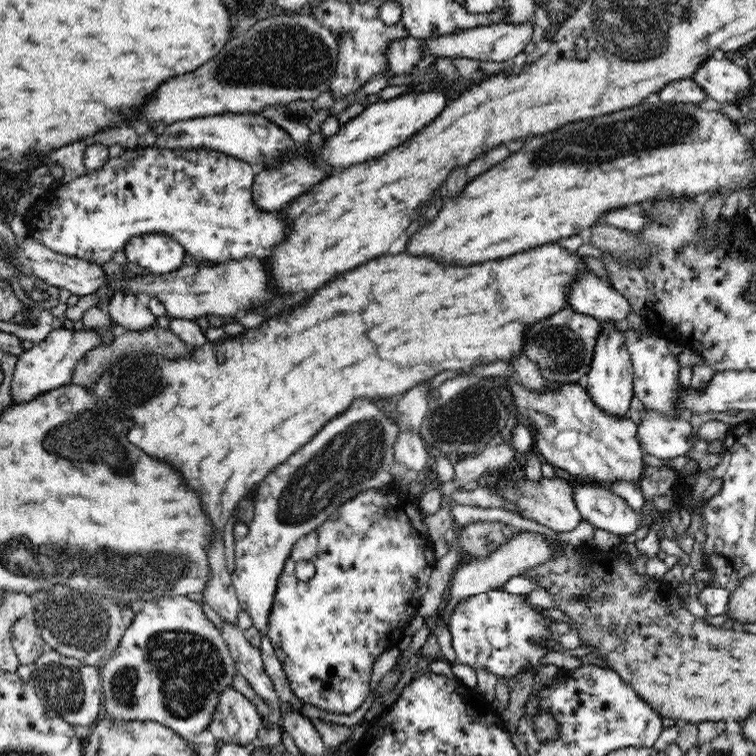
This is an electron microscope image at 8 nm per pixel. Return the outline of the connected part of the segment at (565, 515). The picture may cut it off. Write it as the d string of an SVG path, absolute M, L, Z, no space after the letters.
M542 477L542 480L538 482L530 481L530 479L526 478L519 481L500 478L498 482L496 481L496 484L490 484L488 489L505 498L505 500L509 500L524 518L536 520L536 522L544 524L544 526L554 530L554 532L574 530L583 520L572 498L573 488L570 485L570 481L565 481L560 477Z

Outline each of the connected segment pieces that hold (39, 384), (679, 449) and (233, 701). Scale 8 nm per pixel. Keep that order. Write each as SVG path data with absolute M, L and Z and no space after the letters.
M55 325L44 340L34 344L30 350L24 350L24 354L18 357L14 376L10 382L12 403L25 403L42 393L67 385L72 380L76 364L84 357L84 354L100 345L102 345L102 339L96 329L75 330Z
M646 408L641 422L637 424L636 438L644 452L664 460L676 458L677 456L686 457L687 452L692 450L694 442L696 442L696 436L692 432L692 425L690 425L688 419L668 417L658 411Z
M234 687L224 690L212 714L209 730L217 743L250 744L262 728L262 717L248 698Z

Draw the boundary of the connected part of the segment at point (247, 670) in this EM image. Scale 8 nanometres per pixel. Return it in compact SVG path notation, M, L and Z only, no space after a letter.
M223 622L222 630L219 632L232 653L237 670L250 683L256 695L262 697L271 707L271 714L268 719L276 725L280 724L282 701L276 695L272 681L264 671L260 649L246 640L243 630L237 624Z

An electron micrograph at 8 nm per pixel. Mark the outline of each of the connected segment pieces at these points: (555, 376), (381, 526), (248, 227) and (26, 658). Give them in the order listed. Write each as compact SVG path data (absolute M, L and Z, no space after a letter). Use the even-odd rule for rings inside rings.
M564 309L552 317L530 324L524 332L524 355L538 365L544 378L558 384L578 383L594 360L594 347L601 330L598 319Z
M391 483L391 487L385 489L370 489L362 491L354 498L346 501L337 508L337 511L331 515L326 522L322 523L318 528L312 530L307 535L299 538L292 547L290 556L284 564L283 574L280 574L278 586L276 586L276 594L274 594L274 602L269 610L270 624L268 624L268 638L271 640L271 645L274 652L282 664L282 668L290 683L290 689L302 703L312 704L320 710L334 714L352 714L358 710L362 703L365 702L368 694L370 694L370 675L372 674L372 665L382 654L382 652L397 646L398 642L405 636L404 629L409 626L409 623L418 614L418 607L422 596L428 592L432 570L438 559L433 554L434 545L427 531L427 525L421 521L422 512L419 505L419 497L416 493L410 494L408 489L401 490L396 487L395 483ZM300 560L308 560L316 567L316 575L310 580L301 582L295 576L295 567Z
M136 147L134 150L126 150L119 158L112 158L107 163L100 167L97 171L89 171L84 176L78 176L74 178L72 182L63 183L57 185L53 189L45 190L45 195L41 195L36 198L32 207L27 209L23 215L28 227L28 234L33 239L36 239L40 244L48 247L50 250L63 254L69 257L81 258L94 264L103 265L108 262L116 252L125 246L127 242L134 236L140 236L140 234L152 234L152 232L163 232L169 234L172 238L176 239L190 255L194 261L202 262L203 260L211 260L212 262L224 262L230 259L242 260L242 258L256 256L264 257L267 252L270 252L271 248L280 241L284 240L284 237L289 231L288 219L286 219L286 213L284 210L288 208L289 203L285 203L283 207L278 211L264 212L260 211L252 200L252 185L257 170L250 163L229 156L212 149L162 149L159 147Z
M32 618L18 620L11 629L11 641L20 664L32 664L37 656L48 649Z

